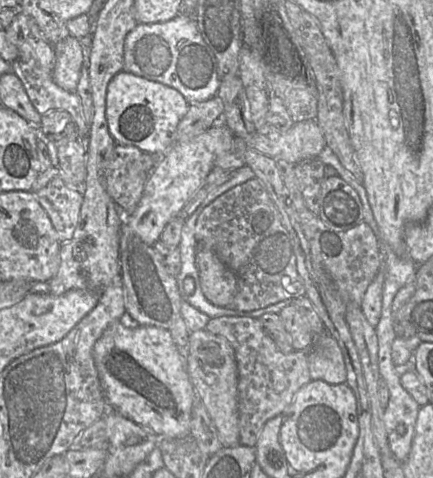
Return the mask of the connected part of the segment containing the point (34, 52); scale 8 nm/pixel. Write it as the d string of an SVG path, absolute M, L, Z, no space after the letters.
M16 13L10 26L5 29L7 41L16 48L16 56L9 63L10 70L20 79L30 103L40 114L48 110L65 110L75 123L78 136L87 137L89 126L84 119L79 96L75 92L69 92L59 87L53 80L52 72L55 61L53 46L34 38L31 34L32 19L23 14Z

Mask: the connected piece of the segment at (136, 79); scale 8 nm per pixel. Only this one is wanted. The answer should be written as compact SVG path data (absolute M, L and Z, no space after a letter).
M122 70L109 82L105 114L116 143L132 145L153 155L164 154L175 141L175 131L189 103L176 89Z

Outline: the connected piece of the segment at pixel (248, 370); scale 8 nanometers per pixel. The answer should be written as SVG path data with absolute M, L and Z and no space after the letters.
M221 316L210 318L206 330L228 340L235 351L238 367L238 411L239 434L242 445L256 447L259 435L265 423L282 413L291 403L295 393L305 384L314 380L310 376L307 351L293 350L281 352L273 339L265 331L259 318L245 316Z

